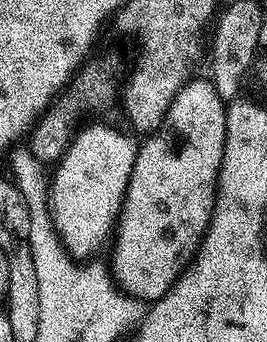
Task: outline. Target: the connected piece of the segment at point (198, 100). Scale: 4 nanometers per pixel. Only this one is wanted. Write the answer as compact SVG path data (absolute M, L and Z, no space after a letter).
M189 78L183 89L170 101L163 121L164 128L149 134L145 138L148 140L137 146L134 169L120 206L120 216L116 218L114 238L110 243L110 274L116 286L133 299L155 301L174 286L177 277L192 262L196 248L204 240L216 204L216 178L222 165L228 108L211 78L196 78Z

